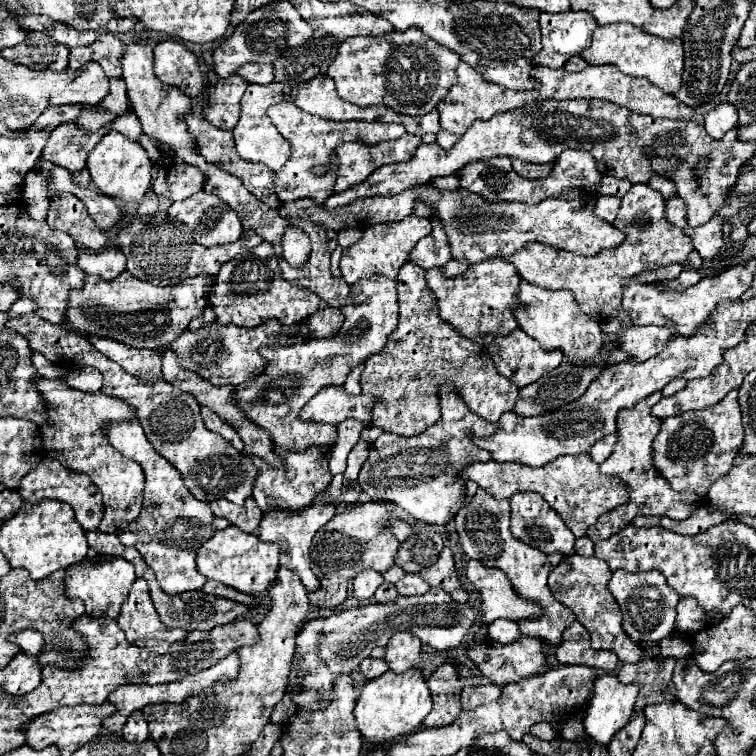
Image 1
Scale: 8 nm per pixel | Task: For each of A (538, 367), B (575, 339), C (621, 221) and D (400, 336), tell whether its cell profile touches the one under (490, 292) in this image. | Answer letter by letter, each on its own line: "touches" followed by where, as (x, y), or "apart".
A: touches (508, 332)
B: touches (516, 304)
C: touches (513, 267)
D: touches (438, 311)

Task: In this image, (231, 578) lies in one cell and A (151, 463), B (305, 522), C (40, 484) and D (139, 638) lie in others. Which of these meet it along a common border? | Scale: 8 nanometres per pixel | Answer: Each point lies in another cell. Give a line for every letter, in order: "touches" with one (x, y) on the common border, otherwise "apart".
A: touches (196, 554)
B: touches (270, 542)
C: apart
D: apart

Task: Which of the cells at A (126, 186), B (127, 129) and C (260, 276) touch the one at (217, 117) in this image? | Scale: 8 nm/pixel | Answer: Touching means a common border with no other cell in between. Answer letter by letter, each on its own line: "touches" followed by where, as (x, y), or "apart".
A: apart
B: apart
C: apart

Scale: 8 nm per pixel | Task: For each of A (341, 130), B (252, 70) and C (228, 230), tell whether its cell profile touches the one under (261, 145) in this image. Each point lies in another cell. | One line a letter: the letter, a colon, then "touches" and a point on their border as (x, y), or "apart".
A: touches (278, 130)
B: touches (261, 84)
C: apart

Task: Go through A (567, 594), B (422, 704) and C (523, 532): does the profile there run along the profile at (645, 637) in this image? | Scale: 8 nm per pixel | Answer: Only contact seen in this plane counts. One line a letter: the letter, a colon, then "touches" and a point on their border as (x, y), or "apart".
A: touches (621, 615)
B: apart
C: apart

